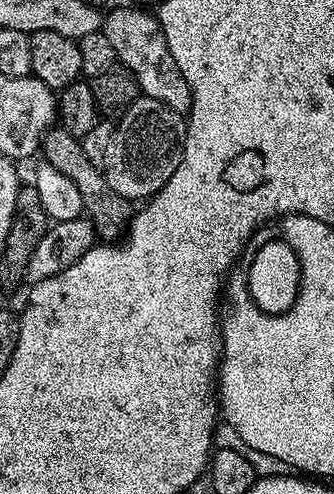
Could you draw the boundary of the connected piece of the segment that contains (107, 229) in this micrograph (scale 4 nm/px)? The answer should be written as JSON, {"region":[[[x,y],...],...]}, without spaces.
{"region":[[[52,128],[47,131],[43,137],[43,145],[41,154],[44,161],[53,164],[53,168],[57,168],[69,179],[77,184],[78,192],[81,193],[83,211],[86,217],[92,219],[96,231],[107,238],[108,241],[116,241],[122,237],[127,226],[130,225],[131,219],[135,216],[136,205],[129,198],[121,196],[115,192],[113,188],[109,188],[108,182],[105,180],[102,171],[84,154],[83,143],[80,139],[71,137],[68,130],[62,128]]]}

